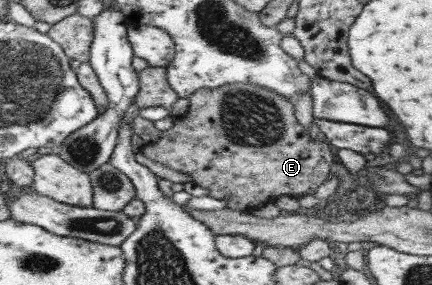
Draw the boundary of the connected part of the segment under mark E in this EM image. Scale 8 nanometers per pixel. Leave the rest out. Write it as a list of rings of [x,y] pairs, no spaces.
[[[238,83],[214,89],[204,88],[197,91],[188,100],[189,110],[186,114],[183,117],[174,119],[174,126],[169,131],[163,132],[163,136],[160,137],[159,141],[144,144],[140,152],[142,152],[145,157],[159,162],[164,166],[187,173],[191,176],[192,182],[195,185],[209,191],[211,198],[224,200],[226,196],[233,194],[232,199],[227,201],[228,207],[234,210],[252,211],[259,204],[272,203],[278,196],[298,198],[314,195],[316,194],[316,188],[322,187],[322,185],[326,183],[326,180],[329,179],[330,172],[332,172],[332,162],[334,162],[334,156],[332,156],[332,154],[334,154],[334,152],[332,152],[333,146],[330,146],[330,142],[321,135],[315,139],[312,138],[310,132],[308,132],[304,126],[300,126],[300,122],[298,122],[298,118],[296,118],[296,114],[294,114],[294,102],[285,98],[282,94],[273,92],[268,88],[262,88],[258,84]]]

